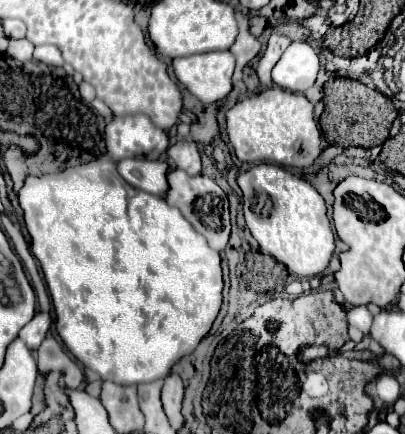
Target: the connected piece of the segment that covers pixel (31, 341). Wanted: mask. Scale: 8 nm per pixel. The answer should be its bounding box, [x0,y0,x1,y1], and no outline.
[20,311,52,349]

